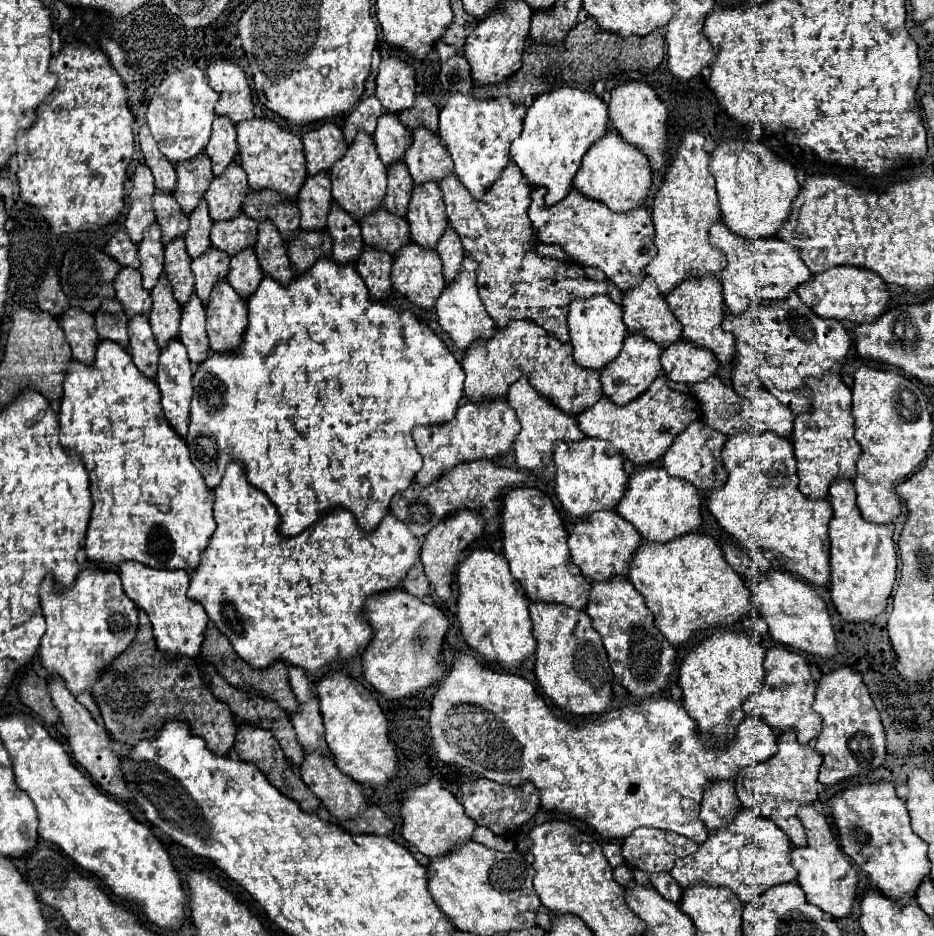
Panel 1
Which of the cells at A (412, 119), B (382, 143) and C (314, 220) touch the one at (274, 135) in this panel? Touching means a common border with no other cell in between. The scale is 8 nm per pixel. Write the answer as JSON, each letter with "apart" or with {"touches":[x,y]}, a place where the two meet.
{"A":"apart","B":"apart","C":{"touches":[300,188]}}

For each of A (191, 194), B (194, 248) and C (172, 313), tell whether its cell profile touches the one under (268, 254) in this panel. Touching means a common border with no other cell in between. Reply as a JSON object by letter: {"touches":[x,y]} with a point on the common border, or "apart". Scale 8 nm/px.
{"A":"apart","B":"apart","C":"apart"}

